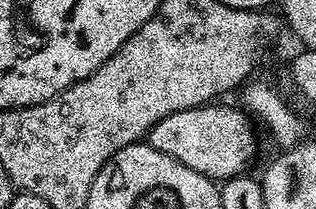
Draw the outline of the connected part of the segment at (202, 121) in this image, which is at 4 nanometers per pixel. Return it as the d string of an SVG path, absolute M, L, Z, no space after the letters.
M211 103L201 105L199 109L189 109L188 111L176 111L176 115L168 115L165 119L160 119L150 128L148 134L148 143L161 153L168 154L169 157L175 157L184 167L192 167L200 175L209 177L215 182L221 183L227 177L235 176L236 171L241 165L246 165L258 153L258 137L254 134L255 122L241 108L233 109L226 103Z

